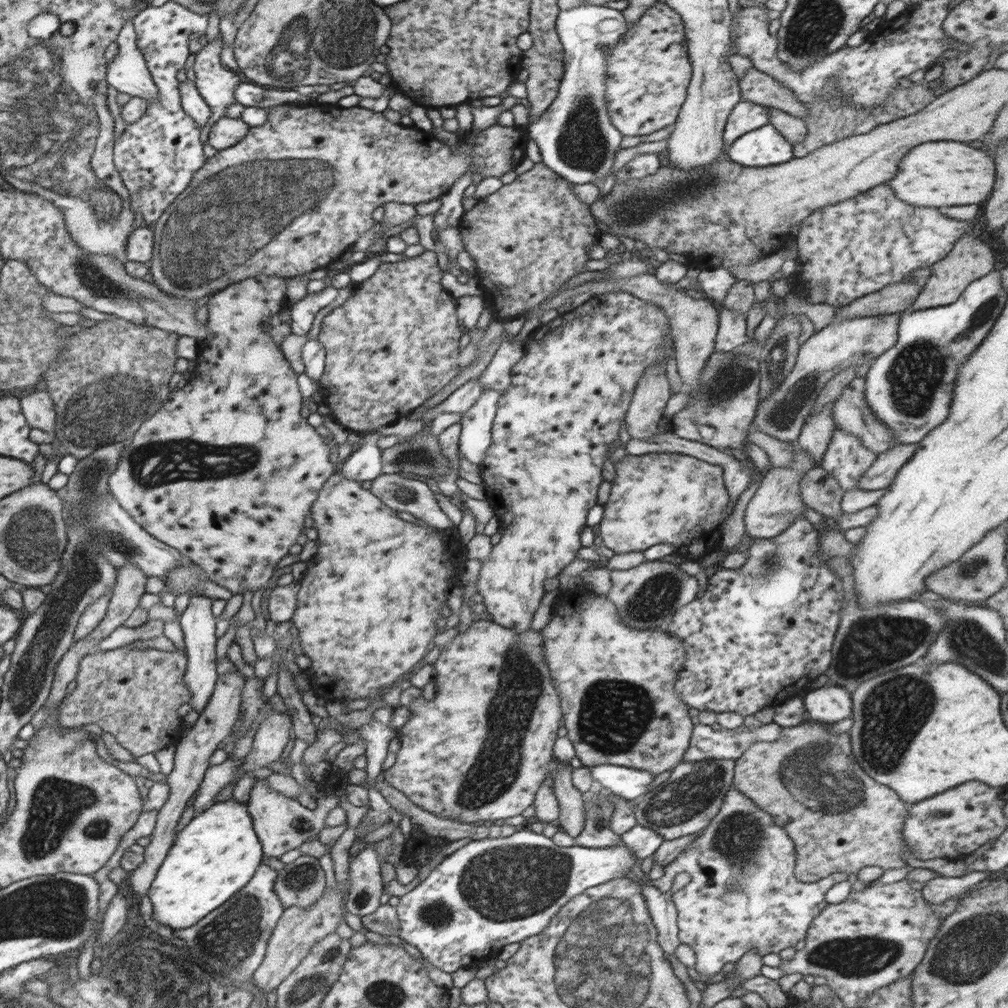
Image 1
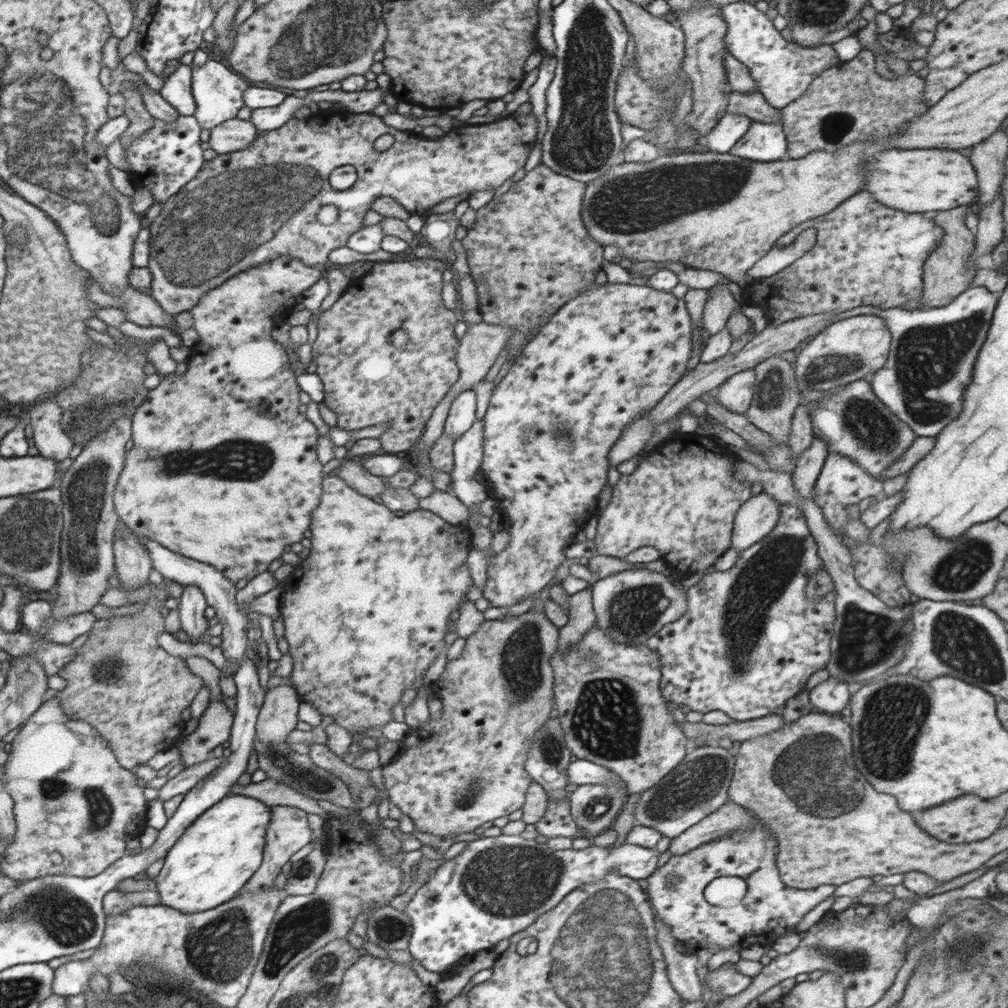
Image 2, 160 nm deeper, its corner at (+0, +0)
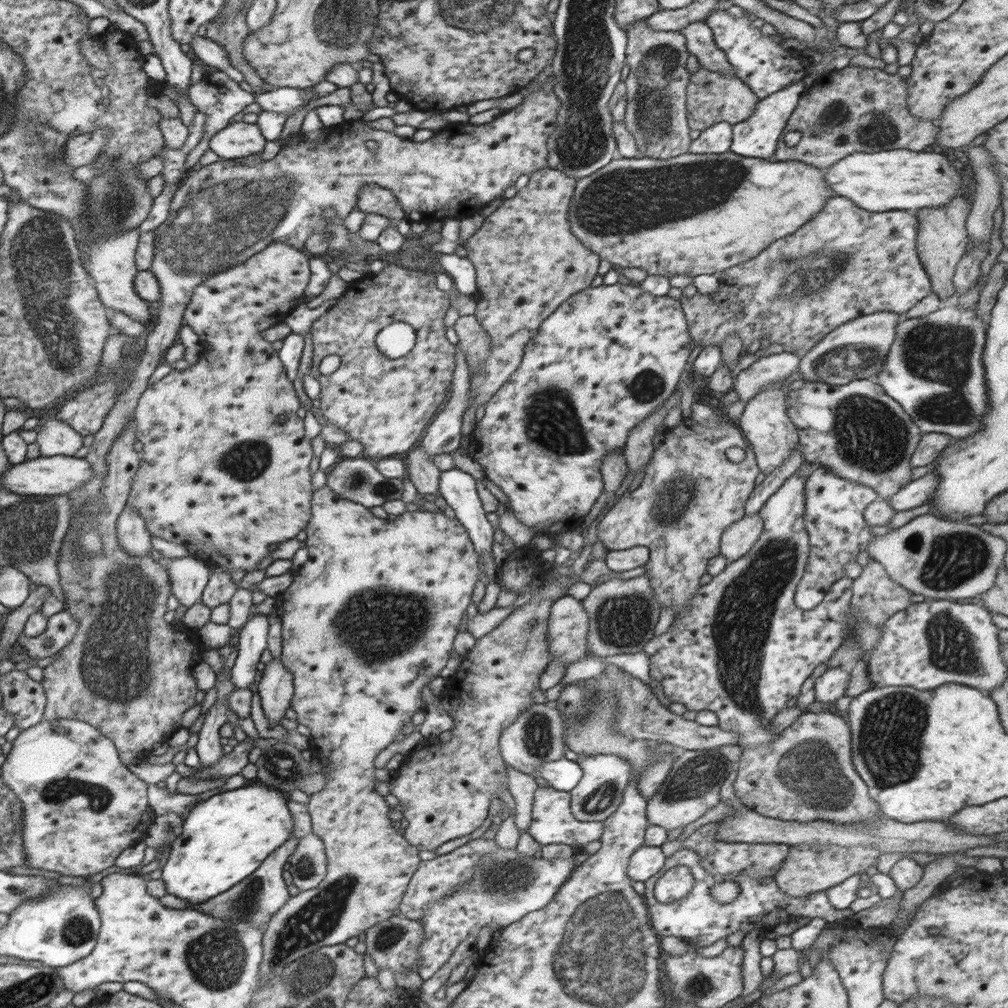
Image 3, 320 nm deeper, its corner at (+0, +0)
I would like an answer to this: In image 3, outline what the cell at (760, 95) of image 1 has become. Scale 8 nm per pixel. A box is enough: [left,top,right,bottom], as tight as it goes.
[679,21,737,76]

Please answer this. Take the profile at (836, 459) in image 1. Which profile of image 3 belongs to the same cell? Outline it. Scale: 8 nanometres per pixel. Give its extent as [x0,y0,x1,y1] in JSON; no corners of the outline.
[794,466,880,611]

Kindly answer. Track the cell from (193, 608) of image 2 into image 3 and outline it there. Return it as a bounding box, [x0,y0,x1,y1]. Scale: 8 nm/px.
[162,556,211,608]

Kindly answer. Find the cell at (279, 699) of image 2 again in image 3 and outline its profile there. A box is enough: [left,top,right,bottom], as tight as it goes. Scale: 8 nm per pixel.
[258,658,292,726]

